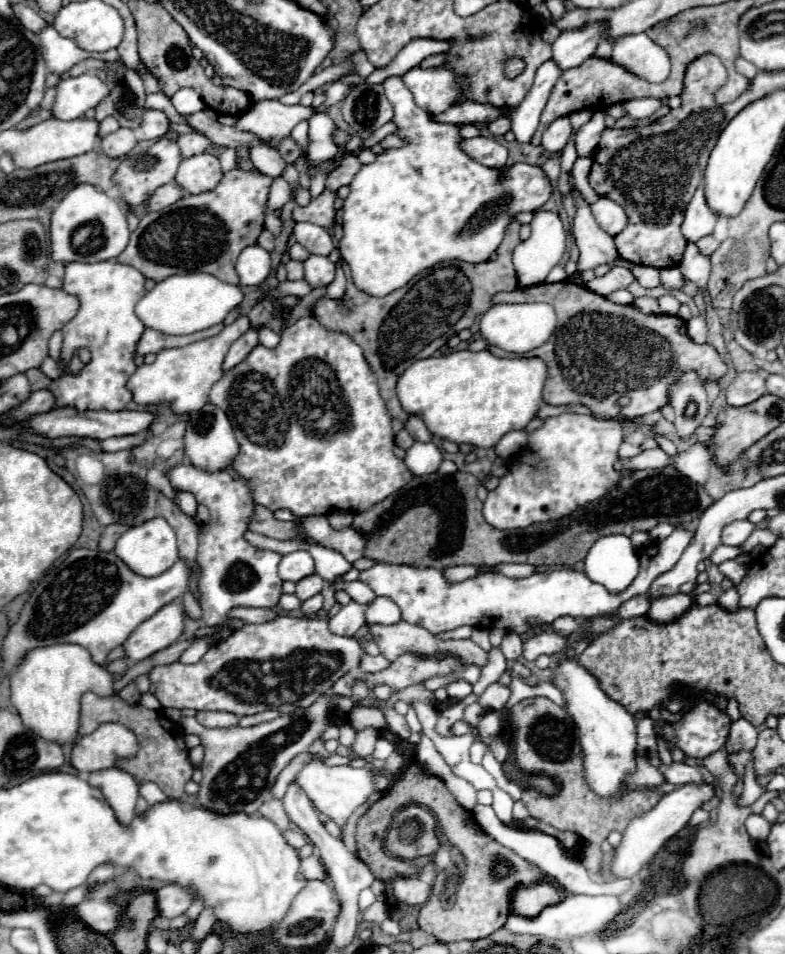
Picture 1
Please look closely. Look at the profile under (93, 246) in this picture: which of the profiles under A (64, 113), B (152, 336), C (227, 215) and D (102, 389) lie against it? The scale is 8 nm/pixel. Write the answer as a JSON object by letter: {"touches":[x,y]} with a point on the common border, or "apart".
{"A":"apart","B":"apart","C":{"touches":[126,245]},"D":{"touches":[90,262]}}

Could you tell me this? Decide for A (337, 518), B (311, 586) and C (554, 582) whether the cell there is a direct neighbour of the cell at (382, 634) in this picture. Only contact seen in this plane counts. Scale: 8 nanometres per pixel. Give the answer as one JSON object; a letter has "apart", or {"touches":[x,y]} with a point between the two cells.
{"A":"apart","B":"apart","C":{"touches":[419,625]}}

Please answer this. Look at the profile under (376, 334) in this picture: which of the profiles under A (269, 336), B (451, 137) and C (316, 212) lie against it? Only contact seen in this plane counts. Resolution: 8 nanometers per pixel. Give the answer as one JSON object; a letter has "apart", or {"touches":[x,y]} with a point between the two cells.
{"A":"apart","B":{"touches":[410,279]},"C":"apart"}

